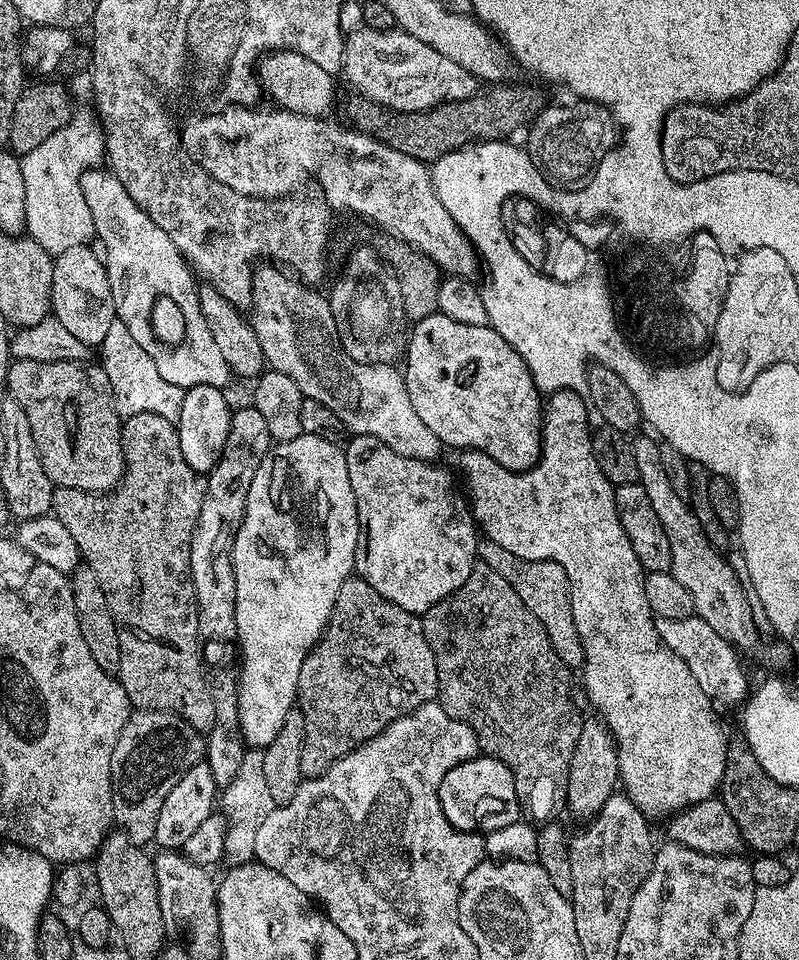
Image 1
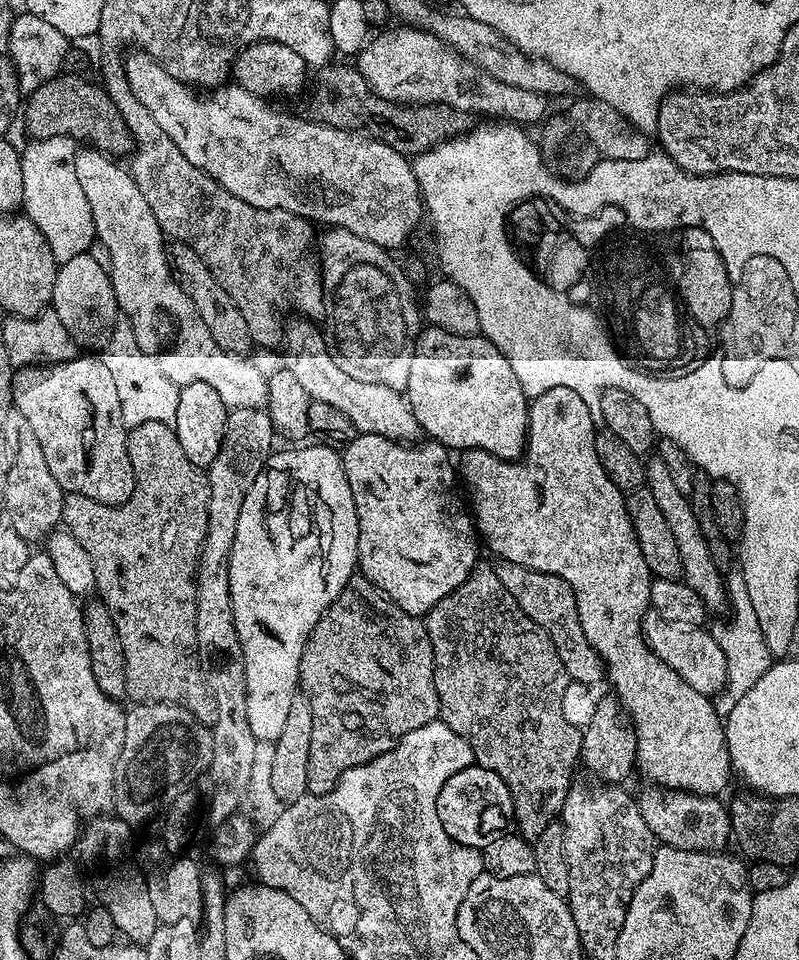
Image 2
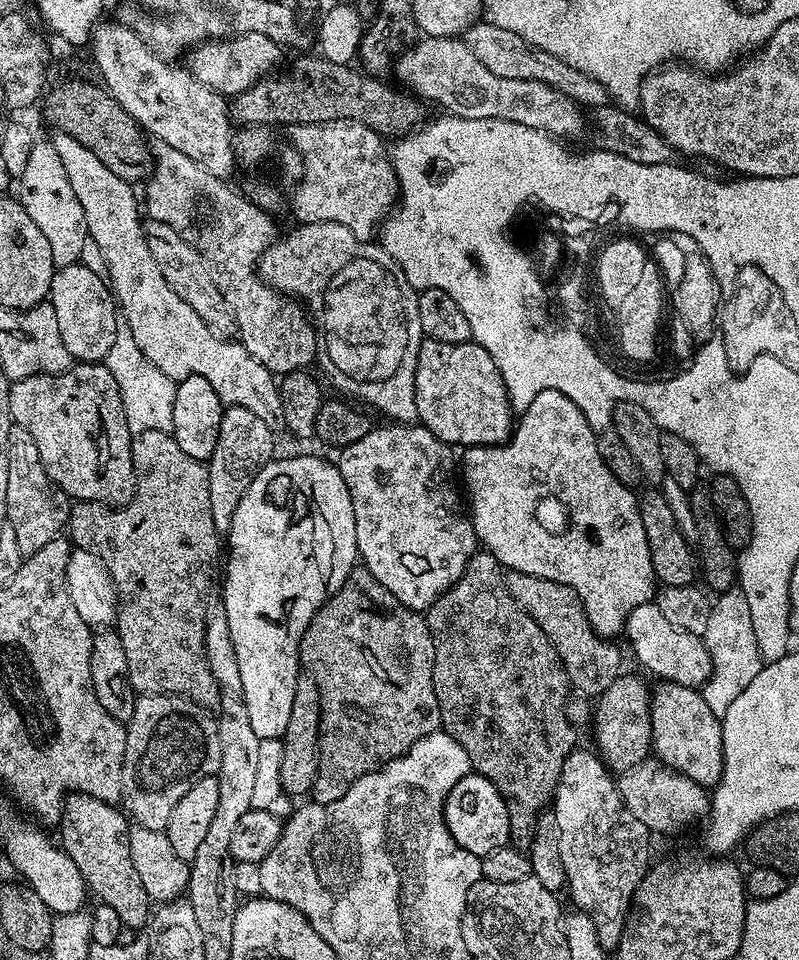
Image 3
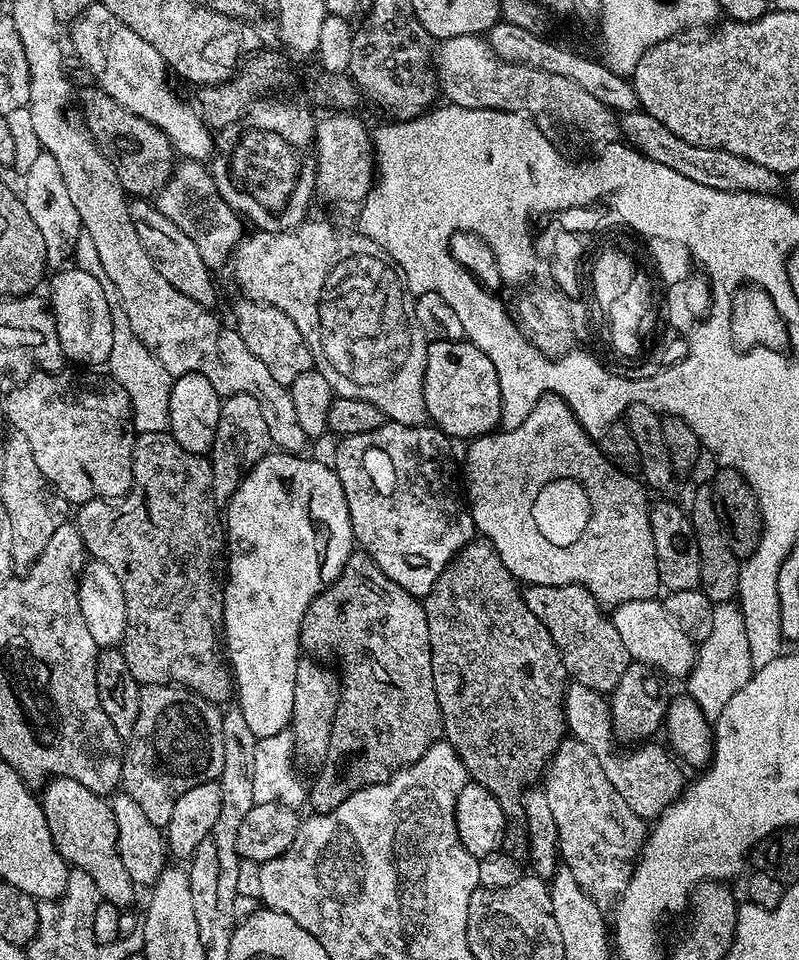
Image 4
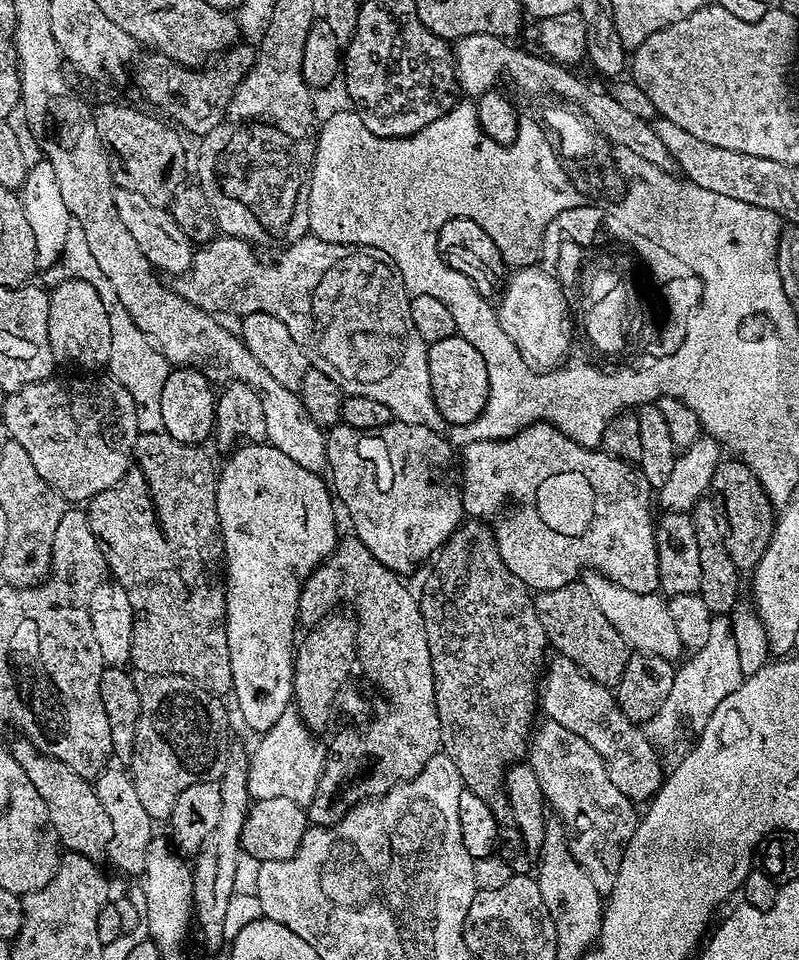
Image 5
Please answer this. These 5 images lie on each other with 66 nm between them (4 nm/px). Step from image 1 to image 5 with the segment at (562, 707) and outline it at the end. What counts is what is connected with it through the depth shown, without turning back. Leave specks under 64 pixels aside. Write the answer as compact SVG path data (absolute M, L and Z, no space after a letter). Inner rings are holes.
M479 518L465 519L451 539L440 549L432 566L432 573L429 574L428 581L424 584L424 593L419 593L418 599L422 610L422 622L426 626L426 642L430 646L430 662L434 674L434 694L436 695L436 709L438 710L438 722L440 723L442 752L443 755L452 759L454 766L458 766L458 774L462 778L465 789L478 794L478 798L482 798L482 802L486 802L486 806L490 806L490 810L498 822L499 856L517 873L524 874L529 871L530 857L526 849L524 849L522 830L514 818L514 810L510 810L508 792L504 789L504 777L507 776L508 769L525 755L526 745L529 743L530 733L534 728L532 719L535 718L536 712L538 716L538 685L546 668L546 657L550 652L548 635L542 626L542 618L538 618L533 593L517 576L510 574L506 562L502 562L502 554L498 554L496 533L485 521Z

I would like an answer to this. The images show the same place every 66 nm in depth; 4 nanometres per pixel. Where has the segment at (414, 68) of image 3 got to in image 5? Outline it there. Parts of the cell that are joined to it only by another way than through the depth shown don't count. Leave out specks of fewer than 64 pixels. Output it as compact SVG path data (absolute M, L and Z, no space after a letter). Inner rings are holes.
M472 34L455 41L454 55L458 88L463 95L464 92L468 95L465 97L479 98L485 95L495 76L505 72L511 73L516 84L528 89L528 92L560 92L561 95L568 96L569 99L580 100L581 103L585 103L585 107L591 113L593 120L600 124L600 127L603 128L604 132L607 132L612 140L617 140L619 145L625 145L627 149L634 150L634 153L638 154L639 157L644 158L646 162L653 163L654 166L661 168L664 172L671 173L673 171L674 165L670 154L667 153L666 146L662 146L655 127L647 120L634 118L634 114L630 114L630 110L626 110L626 106L621 106L612 97L611 91L599 92L598 89L591 88L586 81L579 80L571 72L573 70L571 67L557 63L542 54L531 56L530 53L523 52L520 48L512 49L508 44L511 43L507 39L488 34Z

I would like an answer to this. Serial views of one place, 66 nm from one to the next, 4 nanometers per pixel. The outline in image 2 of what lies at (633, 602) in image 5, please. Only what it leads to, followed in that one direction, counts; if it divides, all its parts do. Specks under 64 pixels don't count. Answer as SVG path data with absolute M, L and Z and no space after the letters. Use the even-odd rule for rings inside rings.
M649 610L644 614L642 630L649 650L662 658L662 662L666 662L666 666L685 679L689 686L694 686L698 694L712 698L723 690L727 683L726 654L707 627L690 622L670 622L670 618L662 618L662 614Z

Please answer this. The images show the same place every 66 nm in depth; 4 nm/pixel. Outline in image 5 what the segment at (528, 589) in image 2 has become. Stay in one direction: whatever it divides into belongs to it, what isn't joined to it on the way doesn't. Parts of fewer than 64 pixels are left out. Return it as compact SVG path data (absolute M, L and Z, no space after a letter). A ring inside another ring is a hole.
M573 582L561 588L546 588L537 591L534 599L538 618L542 618L542 626L548 635L549 645L559 655L570 658L570 662L574 662L574 666L578 666L587 676L594 678L594 682L609 686L620 683L628 665L630 655L628 643L624 641L622 634L618 634L618 630L614 630L614 626L610 626L606 614L602 614L602 610L598 610L598 602L594 602L594 598L590 598L590 590L583 582Z

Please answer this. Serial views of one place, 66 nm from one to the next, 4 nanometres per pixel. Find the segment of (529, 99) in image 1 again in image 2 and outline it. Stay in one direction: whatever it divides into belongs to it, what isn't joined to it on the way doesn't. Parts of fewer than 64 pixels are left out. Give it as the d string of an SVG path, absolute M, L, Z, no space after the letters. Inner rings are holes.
M333 62L319 69L316 81L311 81L307 115L317 124L344 128L348 132L363 132L378 142L398 150L403 156L415 158L444 140L453 140L473 127L474 120L467 112L458 112L445 104L399 104L377 94L362 78L359 67L347 68Z

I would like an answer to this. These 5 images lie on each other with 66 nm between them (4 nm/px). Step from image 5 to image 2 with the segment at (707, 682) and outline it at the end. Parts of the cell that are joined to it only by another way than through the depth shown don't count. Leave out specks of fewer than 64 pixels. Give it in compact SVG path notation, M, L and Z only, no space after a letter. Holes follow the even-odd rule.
M739 565L730 566L725 575L725 588L728 594L727 605L730 616L726 620L718 621L714 626L711 625L710 628L712 637L718 642L718 646L722 647L722 652L726 654L727 683L713 699L715 710L722 718L727 718L738 704L739 699L762 678L763 674L766 674L766 670L771 668L774 663L774 657L766 646L759 619L746 591L745 579L742 578Z

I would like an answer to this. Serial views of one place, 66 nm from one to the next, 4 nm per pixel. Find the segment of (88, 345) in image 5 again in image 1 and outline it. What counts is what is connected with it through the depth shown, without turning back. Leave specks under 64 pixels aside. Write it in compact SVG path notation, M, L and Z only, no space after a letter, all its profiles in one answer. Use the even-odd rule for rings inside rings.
M78 245L57 255L52 269L51 315L62 322L62 326L66 326L66 330L70 330L78 342L89 346L103 344L110 326L118 320L104 261L96 257L91 247Z

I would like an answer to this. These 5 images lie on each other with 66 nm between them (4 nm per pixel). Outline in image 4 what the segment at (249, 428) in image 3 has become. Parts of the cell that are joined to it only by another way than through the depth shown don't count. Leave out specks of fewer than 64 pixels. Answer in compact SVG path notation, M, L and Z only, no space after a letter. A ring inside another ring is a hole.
M250 394L223 397L218 418L218 430L214 434L210 459L212 461L212 497L218 502L232 499L234 490L244 481L244 476L263 456L273 451L270 430L266 430L266 418L262 418L262 406Z

